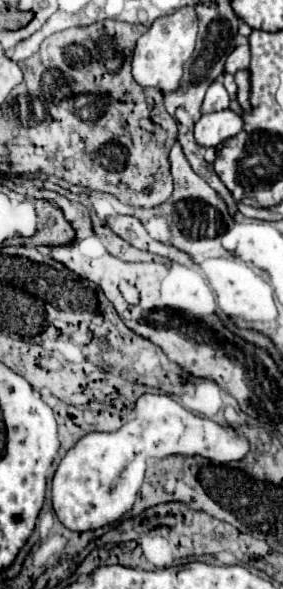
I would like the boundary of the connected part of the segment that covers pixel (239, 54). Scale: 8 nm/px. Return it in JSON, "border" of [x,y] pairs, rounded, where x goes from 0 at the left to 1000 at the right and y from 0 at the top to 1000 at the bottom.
{"border":[[[852,75],[802,95],[795,122],[830,126],[837,119],[873,119],[873,115],[880,115],[880,78]]]}

